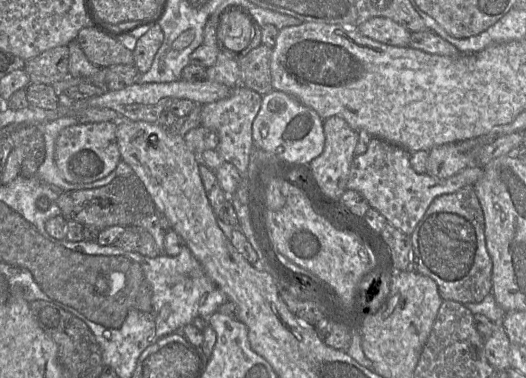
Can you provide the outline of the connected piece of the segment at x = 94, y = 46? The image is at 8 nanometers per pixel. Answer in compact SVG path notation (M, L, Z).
M87 24L78 32L76 42L87 59L100 68L134 64L132 51L119 40L110 38Z

